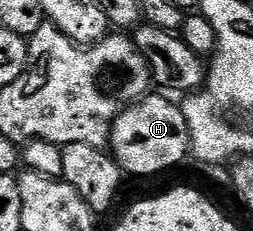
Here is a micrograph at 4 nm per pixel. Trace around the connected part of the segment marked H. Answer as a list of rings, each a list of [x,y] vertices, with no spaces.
[[[147,94],[145,99],[138,100],[131,107],[125,107],[110,127],[109,150],[112,152],[116,162],[118,162],[123,172],[130,175],[158,175],[161,171],[170,171],[177,163],[182,163],[191,154],[190,134],[188,133],[188,121],[184,121],[184,113],[177,102],[173,103],[165,94]]]

